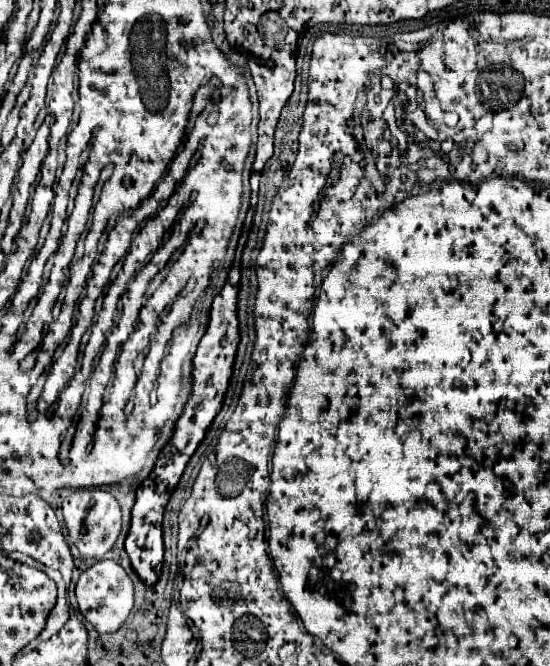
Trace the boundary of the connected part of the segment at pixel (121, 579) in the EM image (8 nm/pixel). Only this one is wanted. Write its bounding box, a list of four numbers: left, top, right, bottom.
[75,560,133,634]

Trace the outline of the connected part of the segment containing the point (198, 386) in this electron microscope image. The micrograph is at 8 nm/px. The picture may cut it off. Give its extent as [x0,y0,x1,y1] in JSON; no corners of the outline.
[165,274,239,463]

